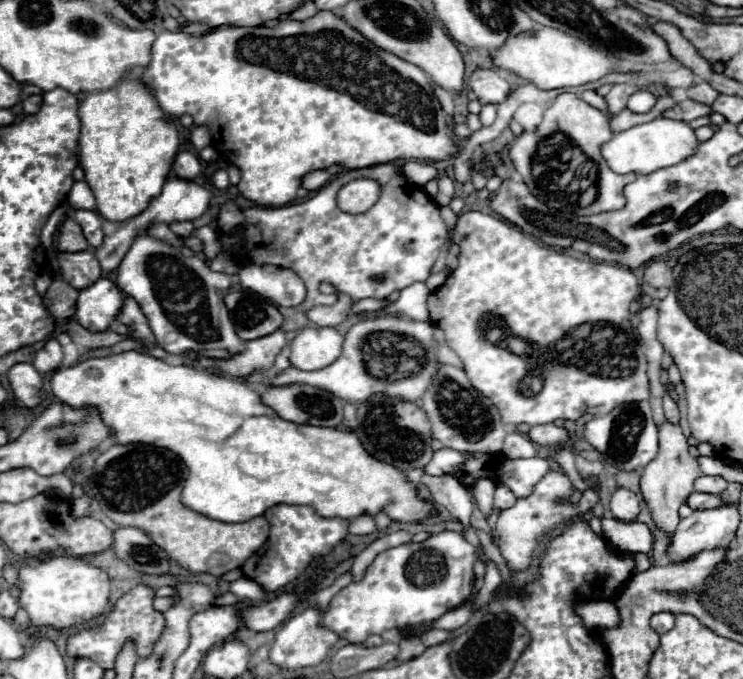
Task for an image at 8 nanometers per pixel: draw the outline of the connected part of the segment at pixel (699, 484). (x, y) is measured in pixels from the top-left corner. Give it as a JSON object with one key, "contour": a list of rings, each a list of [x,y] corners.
{"contour":[[[700,475],[696,481],[694,481],[694,491],[700,491],[700,493],[722,493],[726,489],[726,479],[722,477],[708,477],[708,475]]]}

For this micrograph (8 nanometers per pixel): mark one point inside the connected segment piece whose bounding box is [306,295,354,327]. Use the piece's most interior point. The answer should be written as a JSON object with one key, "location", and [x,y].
{"location":[324,316]}

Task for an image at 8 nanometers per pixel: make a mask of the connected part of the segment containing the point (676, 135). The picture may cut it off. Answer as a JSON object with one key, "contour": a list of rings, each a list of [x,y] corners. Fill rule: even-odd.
{"contour":[[[660,117],[650,123],[632,127],[628,131],[614,133],[612,139],[602,145],[602,157],[606,159],[610,169],[616,173],[646,175],[646,173],[654,173],[662,167],[676,165],[678,161],[684,161],[690,153],[694,153],[696,147],[698,147],[698,139],[694,135],[694,129],[688,123]]]}

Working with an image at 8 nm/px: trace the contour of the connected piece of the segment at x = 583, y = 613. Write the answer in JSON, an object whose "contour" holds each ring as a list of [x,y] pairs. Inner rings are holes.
{"contour":[[[582,601],[578,615],[590,629],[596,625],[618,625],[618,609],[612,601]]]}

